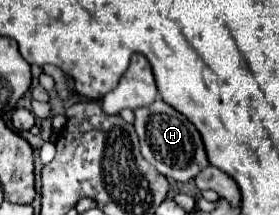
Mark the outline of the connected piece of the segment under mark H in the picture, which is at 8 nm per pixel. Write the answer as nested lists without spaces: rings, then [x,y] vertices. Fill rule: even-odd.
[[[157,99],[149,107],[141,107],[135,111],[135,121],[133,127],[139,135],[141,141],[141,153],[143,157],[165,177],[171,177],[179,183],[185,183],[193,179],[201,169],[209,165],[207,155],[205,155],[205,145],[201,141],[199,131],[195,125],[181,115],[177,109],[167,105],[165,101]]]

